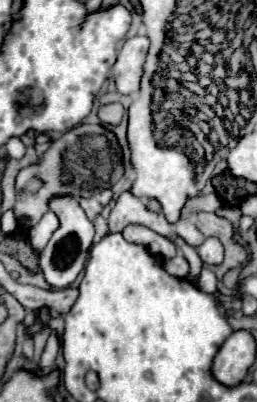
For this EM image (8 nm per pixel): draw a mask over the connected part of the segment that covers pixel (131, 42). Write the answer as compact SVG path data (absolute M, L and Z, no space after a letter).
M132 37L122 45L122 49L118 53L118 61L112 67L112 75L116 81L118 93L132 95L138 91L148 45L150 45L148 37Z

